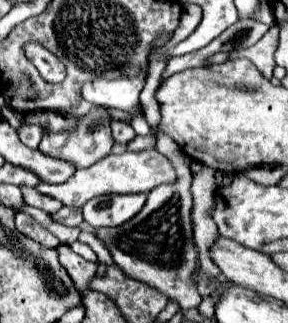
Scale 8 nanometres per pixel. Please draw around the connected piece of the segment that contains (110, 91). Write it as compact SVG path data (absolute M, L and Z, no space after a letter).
M147 71L139 73L133 79L115 79L115 81L95 79L95 81L87 81L81 89L81 95L89 103L129 111L131 127L135 129L135 133L137 135L151 135L151 129L149 129L149 125L145 121L145 115L141 113L141 107L139 107L139 93L145 85L145 75L147 75Z

